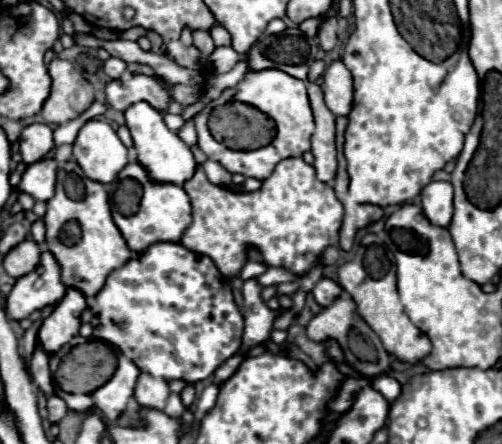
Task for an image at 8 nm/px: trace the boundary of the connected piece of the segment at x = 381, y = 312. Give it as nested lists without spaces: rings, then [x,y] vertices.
[[[356,256],[354,260],[338,266],[338,282],[340,286],[352,296],[352,300],[356,302],[356,310],[358,314],[368,322],[368,326],[380,336],[384,348],[394,354],[396,358],[400,358],[402,362],[418,362],[422,358],[426,358],[432,350],[430,338],[426,338],[426,334],[422,334],[422,330],[418,330],[410,318],[404,312],[404,306],[398,300],[398,292],[396,292],[396,274],[390,270],[390,274],[386,274],[384,278],[370,278],[362,266],[360,256]]]

